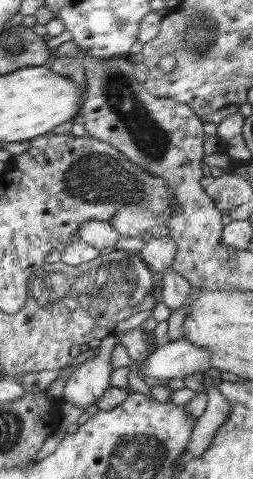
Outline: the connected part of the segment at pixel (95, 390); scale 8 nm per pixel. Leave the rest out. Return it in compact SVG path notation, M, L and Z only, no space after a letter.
M114 335L101 340L96 356L87 360L68 377L62 393L63 402L70 402L78 408L85 410L97 401L112 386L110 375L112 373L112 352L118 344Z

